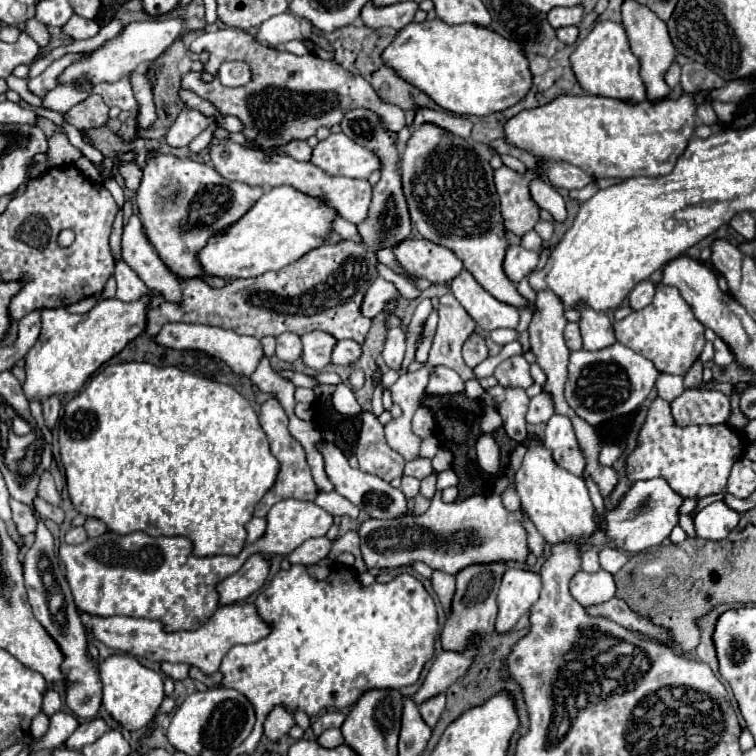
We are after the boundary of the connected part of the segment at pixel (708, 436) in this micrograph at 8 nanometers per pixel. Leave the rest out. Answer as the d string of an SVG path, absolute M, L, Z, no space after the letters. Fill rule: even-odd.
M655 398L647 410L645 424L637 438L637 448L625 458L627 478L631 482L665 478L675 494L681 498L705 498L709 494L719 494L727 486L731 466L745 454L745 436L729 424L713 426L677 426L671 418L669 402Z

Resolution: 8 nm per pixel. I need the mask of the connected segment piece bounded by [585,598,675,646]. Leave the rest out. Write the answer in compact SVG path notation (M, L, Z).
M611 598L609 602L603 602L599 606L585 606L585 612L589 616L605 616L629 630L639 630L643 634L649 634L649 636L655 636L659 638L661 642L669 644L669 646L675 646L671 634L665 630L665 628L659 628L655 624L651 624L647 618L635 614L623 600L617 600L617 598Z

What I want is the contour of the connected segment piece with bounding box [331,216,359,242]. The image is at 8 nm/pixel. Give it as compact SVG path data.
M335 216L335 218L333 218L331 228L333 228L333 232L337 232L341 238L349 238L349 240L355 240L355 242L359 240L359 234L357 234L355 226L353 226L351 222L343 220L341 216Z

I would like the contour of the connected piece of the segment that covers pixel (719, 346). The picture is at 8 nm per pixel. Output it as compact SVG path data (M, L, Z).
M715 340L713 342L713 346L715 346L715 364L719 364L719 366L727 366L727 364L731 364L733 362L733 354L731 354L731 350L727 348L727 344L723 342L723 340Z

